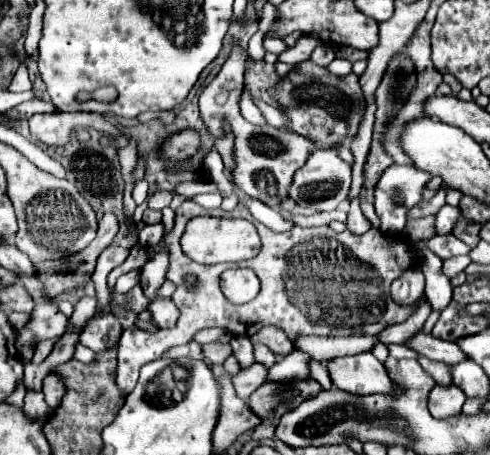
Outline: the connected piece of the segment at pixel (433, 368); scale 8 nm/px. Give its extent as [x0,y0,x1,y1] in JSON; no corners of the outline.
[418,356,452,386]

